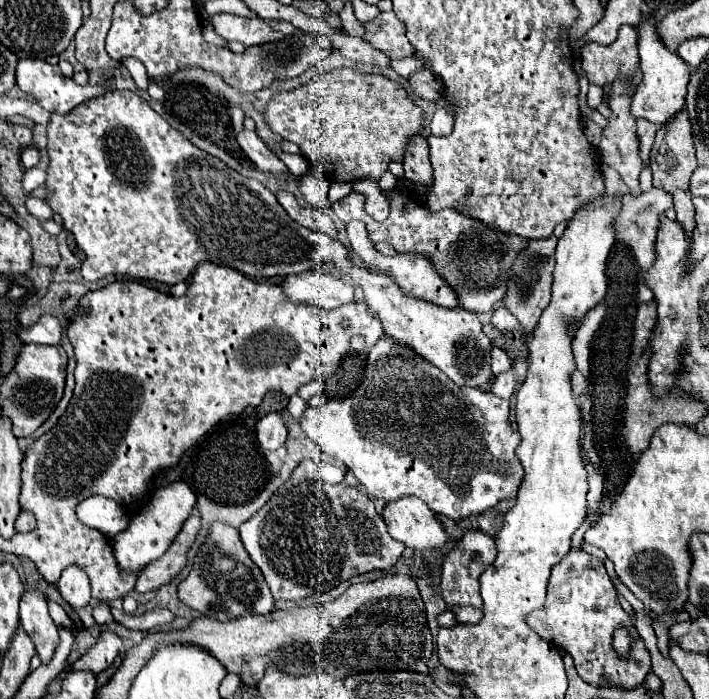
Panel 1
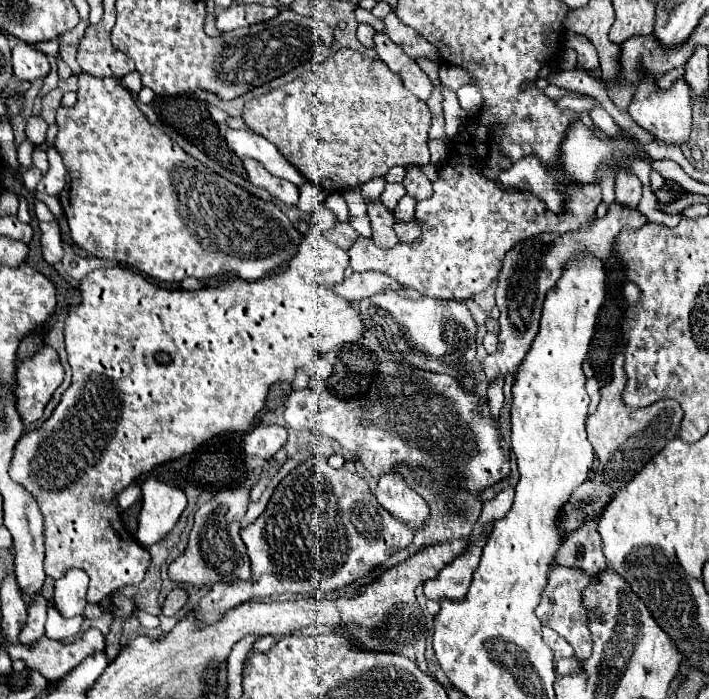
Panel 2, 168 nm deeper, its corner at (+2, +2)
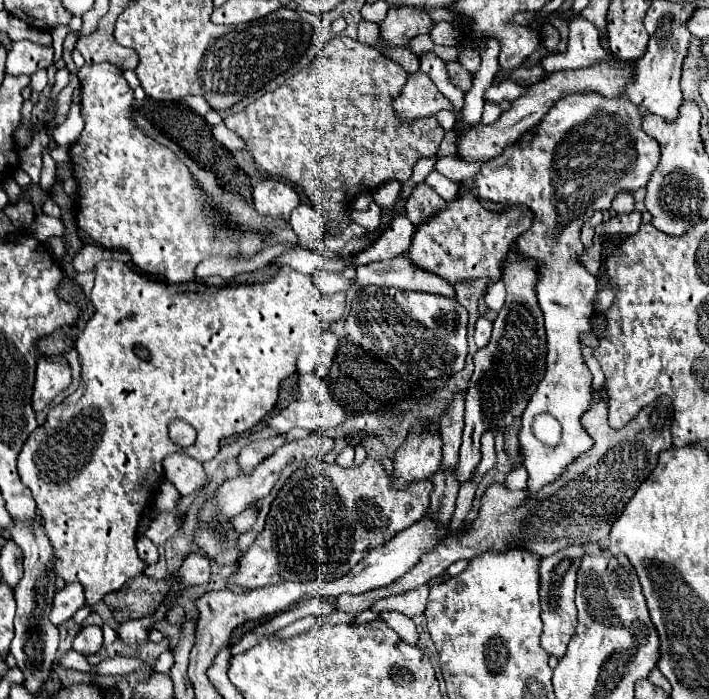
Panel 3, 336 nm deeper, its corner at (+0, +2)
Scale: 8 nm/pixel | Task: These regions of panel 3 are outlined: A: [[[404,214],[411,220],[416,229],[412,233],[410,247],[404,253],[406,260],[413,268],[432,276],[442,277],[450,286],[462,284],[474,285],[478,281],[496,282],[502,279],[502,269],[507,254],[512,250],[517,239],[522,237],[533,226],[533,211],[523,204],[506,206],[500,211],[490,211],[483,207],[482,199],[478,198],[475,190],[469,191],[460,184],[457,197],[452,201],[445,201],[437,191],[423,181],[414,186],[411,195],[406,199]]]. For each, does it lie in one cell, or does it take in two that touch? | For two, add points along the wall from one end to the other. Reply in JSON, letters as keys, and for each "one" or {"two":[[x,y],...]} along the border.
{"A":{"two":[[446,202],[440,209],[437,209],[416,226]]}}

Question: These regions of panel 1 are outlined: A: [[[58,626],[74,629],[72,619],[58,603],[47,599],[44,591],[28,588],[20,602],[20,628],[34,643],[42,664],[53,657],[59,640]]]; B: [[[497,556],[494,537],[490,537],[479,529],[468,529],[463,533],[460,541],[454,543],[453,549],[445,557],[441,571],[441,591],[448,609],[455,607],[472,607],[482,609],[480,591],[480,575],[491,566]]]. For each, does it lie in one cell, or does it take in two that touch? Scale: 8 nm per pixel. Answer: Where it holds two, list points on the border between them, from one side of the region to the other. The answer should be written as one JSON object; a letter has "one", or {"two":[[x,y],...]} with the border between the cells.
{"A":{"two":[[47,599],[48,614],[58,625]]},"B":"one"}

